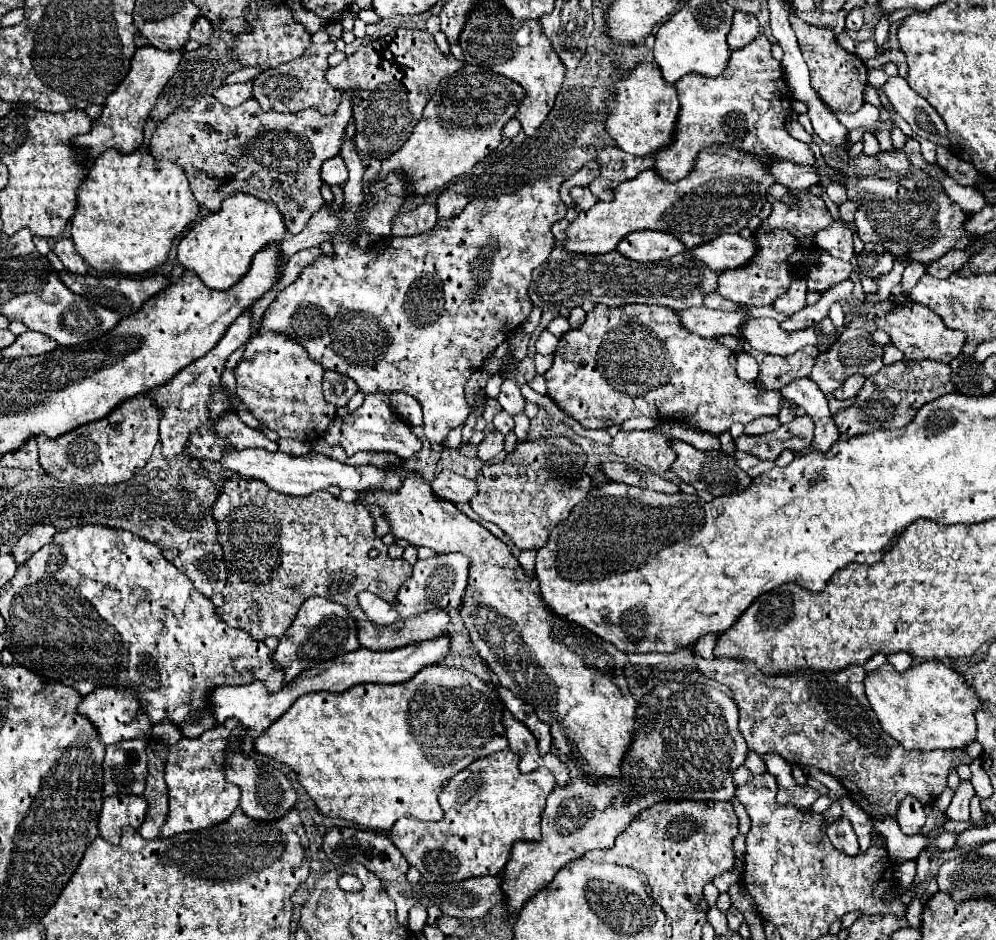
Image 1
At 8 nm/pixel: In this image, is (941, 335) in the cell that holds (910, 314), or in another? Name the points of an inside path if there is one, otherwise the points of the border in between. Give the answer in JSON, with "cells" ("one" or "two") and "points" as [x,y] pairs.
{"cells":"one","points":[[924,328]]}

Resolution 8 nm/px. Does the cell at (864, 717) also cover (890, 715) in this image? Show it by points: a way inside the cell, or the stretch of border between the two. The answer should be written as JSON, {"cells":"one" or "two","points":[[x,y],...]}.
{"cells":"two","points":[[866,674],[866,695],[883,730],[889,736],[892,736],[892,739],[897,740],[905,750],[933,750]]}

